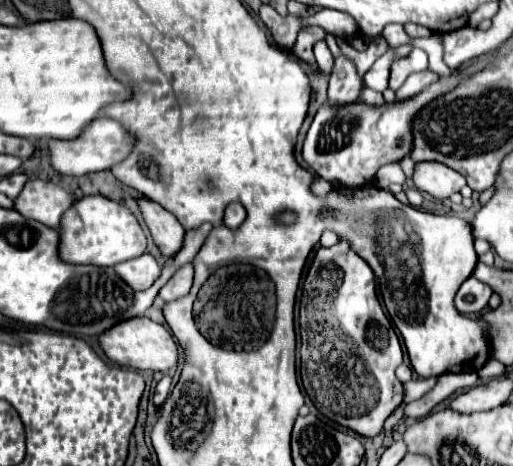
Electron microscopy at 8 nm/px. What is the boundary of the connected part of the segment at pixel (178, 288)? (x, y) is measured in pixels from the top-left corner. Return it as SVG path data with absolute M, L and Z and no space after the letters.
M185 264L185 266L181 266L181 268L173 274L173 278L161 288L159 298L161 298L163 302L177 300L177 298L189 294L187 290L191 288L191 284L193 284L193 266L191 266L191 264Z

